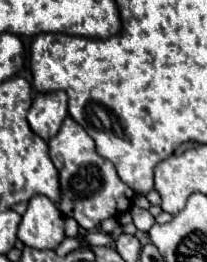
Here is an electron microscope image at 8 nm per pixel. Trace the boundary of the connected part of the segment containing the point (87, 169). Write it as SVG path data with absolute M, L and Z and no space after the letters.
M67 117L55 137L49 139L49 157L57 165L59 179L61 179L61 205L59 209L73 217L79 227L91 231L107 217L119 217L125 213L133 203L133 189L129 189L117 175L113 163L105 157L101 157L95 151L93 139L87 135L87 131Z

